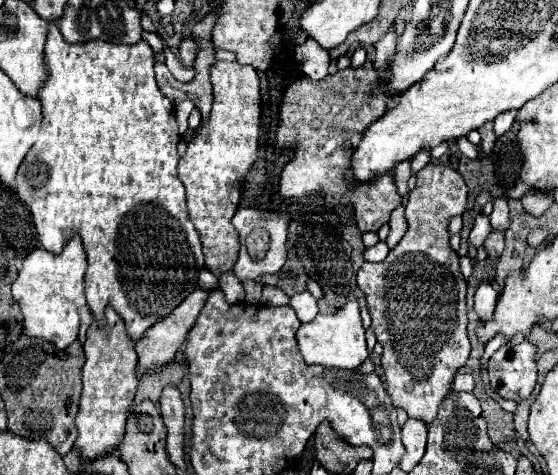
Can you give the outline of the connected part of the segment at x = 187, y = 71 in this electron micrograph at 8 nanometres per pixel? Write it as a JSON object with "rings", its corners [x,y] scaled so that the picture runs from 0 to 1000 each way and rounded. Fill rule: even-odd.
{"rings":[[[294,88],[294,101],[297,101],[297,139],[301,147],[323,168],[323,173],[341,173],[348,164],[348,143],[337,143],[323,131],[323,122],[315,122],[305,105],[305,97]]]}

